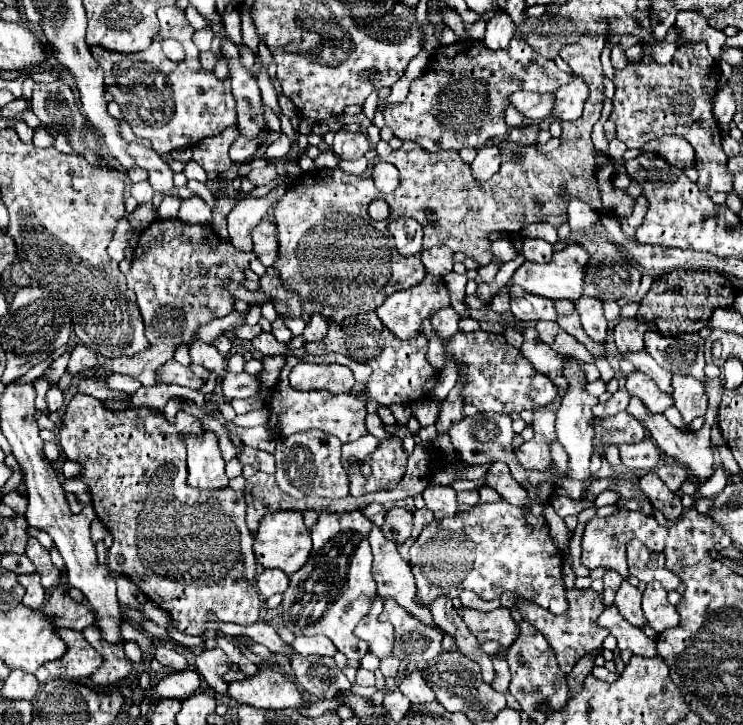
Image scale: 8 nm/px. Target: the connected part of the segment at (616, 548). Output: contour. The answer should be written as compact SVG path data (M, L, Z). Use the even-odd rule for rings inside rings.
M617 511L605 519L593 517L585 531L583 531L583 543L581 543L581 563L587 569L597 567L609 567L617 571L623 578L629 577L626 546L631 539L639 539L643 545L647 545L651 551L663 551L667 527L661 527L653 515L643 515L641 511Z

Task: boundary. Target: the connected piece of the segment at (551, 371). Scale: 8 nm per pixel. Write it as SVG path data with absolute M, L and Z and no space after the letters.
M527 327L525 333L523 333L525 341L521 345L521 355L525 359L529 359L537 371L545 373L555 387L559 387L559 397L565 395L569 383L567 383L567 377L563 375L565 367L563 367L563 355L555 353L549 345L545 343L539 343L537 341L537 331L533 327Z

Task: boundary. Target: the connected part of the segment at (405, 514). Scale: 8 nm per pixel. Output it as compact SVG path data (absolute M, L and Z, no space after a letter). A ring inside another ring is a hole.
M391 509L381 531L387 539L395 543L405 541L407 537L411 537L411 513L405 509Z

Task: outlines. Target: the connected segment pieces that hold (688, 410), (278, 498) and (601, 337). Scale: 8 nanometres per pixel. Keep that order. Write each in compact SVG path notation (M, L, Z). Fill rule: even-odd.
M675 375L673 377L673 399L675 407L681 411L685 423L691 423L695 417L705 415L707 411L707 395L703 383L691 375Z
M255 473L245 483L247 527L255 533L259 521L271 511L305 511L305 499L295 499L279 489L273 475Z
M581 297L575 301L575 309L581 315L581 323L583 323L583 329L587 331L587 335L593 337L595 341L605 343L609 323L603 315L603 303L593 297Z

